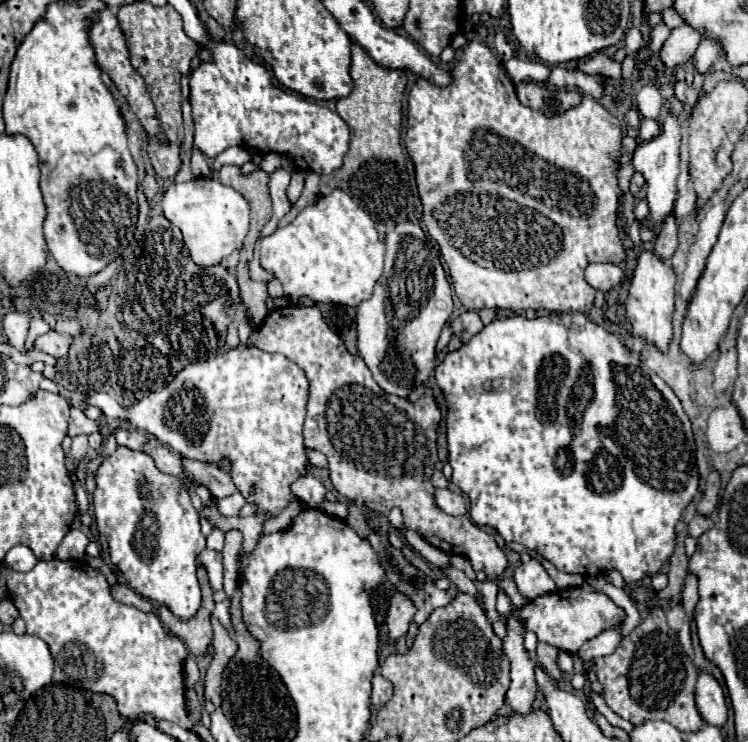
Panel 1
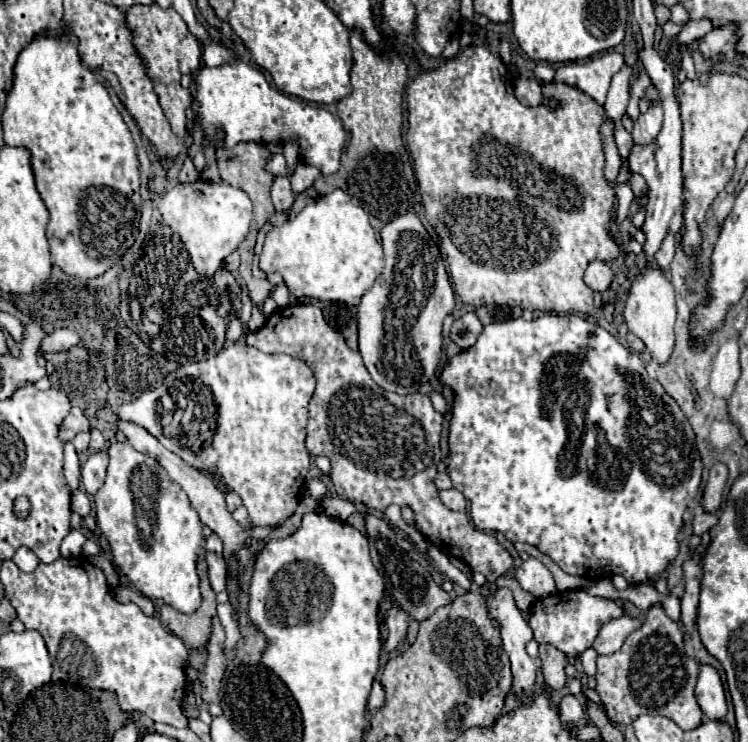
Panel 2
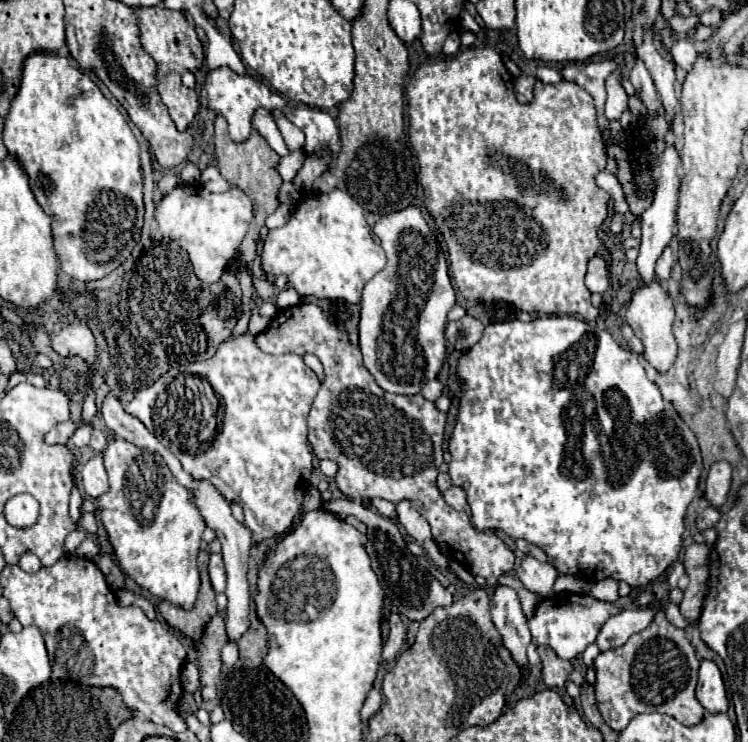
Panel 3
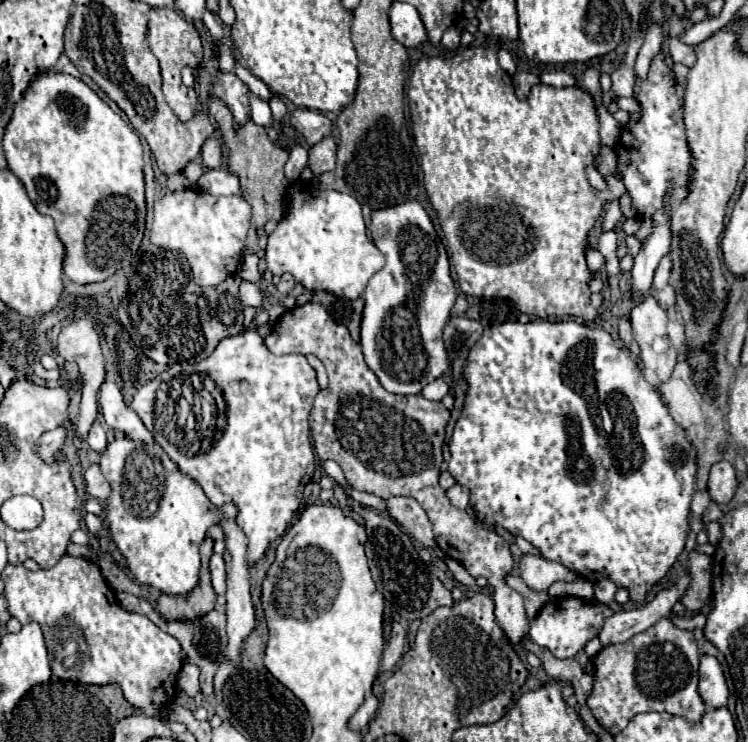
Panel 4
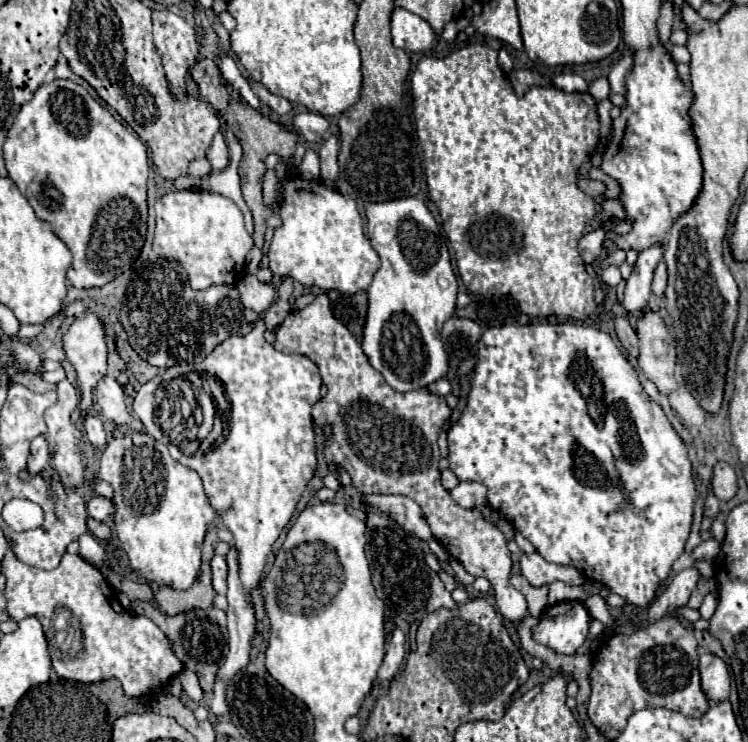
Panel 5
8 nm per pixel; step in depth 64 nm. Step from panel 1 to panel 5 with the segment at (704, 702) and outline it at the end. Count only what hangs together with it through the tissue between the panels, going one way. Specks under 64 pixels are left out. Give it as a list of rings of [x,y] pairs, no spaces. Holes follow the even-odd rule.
[[[700,652],[700,678],[704,692],[712,702],[728,700],[730,674],[722,658],[712,652]]]

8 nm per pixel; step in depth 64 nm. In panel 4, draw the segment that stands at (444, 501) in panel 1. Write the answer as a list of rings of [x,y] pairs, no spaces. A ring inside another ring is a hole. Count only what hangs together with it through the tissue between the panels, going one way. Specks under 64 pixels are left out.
[[[454,484],[446,494],[448,494],[450,502],[452,502],[456,508],[468,508],[468,506],[470,506],[470,490],[464,488],[464,486]]]

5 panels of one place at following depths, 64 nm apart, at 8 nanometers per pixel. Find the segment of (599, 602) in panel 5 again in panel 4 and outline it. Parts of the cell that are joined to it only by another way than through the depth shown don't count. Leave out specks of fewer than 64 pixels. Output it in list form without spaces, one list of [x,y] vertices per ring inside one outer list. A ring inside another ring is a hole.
[[[682,574],[670,588],[658,592],[654,600],[650,600],[646,606],[640,606],[636,610],[618,612],[608,618],[604,618],[602,630],[600,630],[600,642],[606,644],[618,644],[628,638],[632,638],[638,632],[648,630],[654,626],[660,618],[666,618],[672,612],[672,606],[684,598],[688,586],[690,586],[690,574]]]

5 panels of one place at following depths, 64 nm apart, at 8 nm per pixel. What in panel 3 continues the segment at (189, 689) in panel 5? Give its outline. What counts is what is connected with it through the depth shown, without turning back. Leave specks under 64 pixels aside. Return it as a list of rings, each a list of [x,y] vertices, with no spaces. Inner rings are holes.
[[[186,662],[184,670],[182,670],[182,676],[180,676],[180,680],[182,680],[182,688],[184,688],[184,692],[190,692],[190,694],[194,694],[194,692],[196,692],[196,688],[200,686],[200,674],[198,674],[198,668],[196,668],[196,664],[192,664],[192,662]]]

